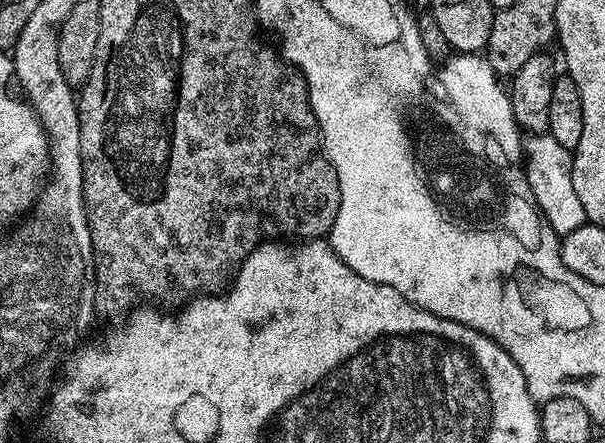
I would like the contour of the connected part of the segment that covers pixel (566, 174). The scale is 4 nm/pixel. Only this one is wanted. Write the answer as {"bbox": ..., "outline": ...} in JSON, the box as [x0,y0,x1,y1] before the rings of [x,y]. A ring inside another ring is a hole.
{"bbox":[524,132,587,235],"outline":[[[549,132],[532,135],[525,140],[524,168],[528,187],[532,187],[534,202],[538,204],[538,211],[542,214],[545,224],[559,235],[571,233],[587,224],[584,207],[580,207],[580,198],[572,188],[573,162],[573,152],[560,147],[560,143],[556,143],[556,139],[552,139]]]}

